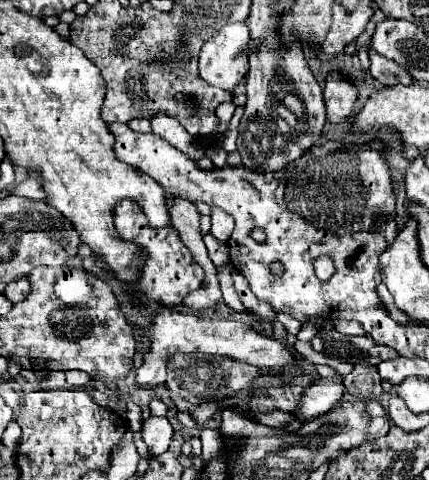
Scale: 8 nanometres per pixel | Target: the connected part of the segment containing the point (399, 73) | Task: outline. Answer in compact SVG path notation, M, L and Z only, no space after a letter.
M369 49L369 63L371 63L369 71L371 71L373 79L383 85L397 85L397 83L411 85L413 83L411 75L407 75L405 69L401 69L395 61L381 57L375 49Z

